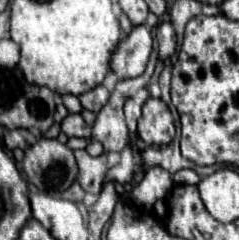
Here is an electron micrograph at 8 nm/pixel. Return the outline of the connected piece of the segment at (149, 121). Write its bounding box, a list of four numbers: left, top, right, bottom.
[137,98,175,146]

